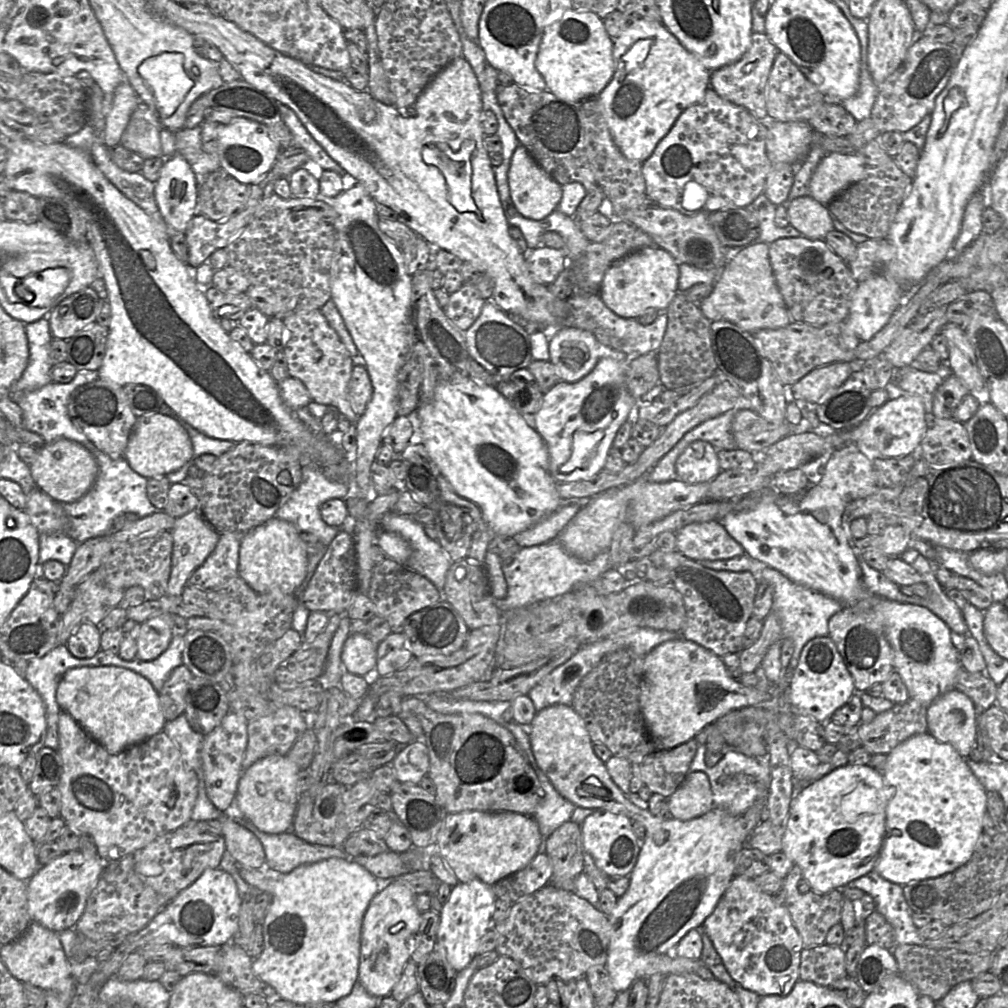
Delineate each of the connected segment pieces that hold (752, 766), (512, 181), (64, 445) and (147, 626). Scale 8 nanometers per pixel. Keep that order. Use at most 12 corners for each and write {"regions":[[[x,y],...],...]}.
{"regions":[[[698,745],[689,771],[707,775],[715,807],[738,817],[770,786],[768,752],[728,751],[713,767]],[[519,144],[508,171],[511,199],[525,218],[557,209],[562,185]],[[68,439],[46,443],[29,468],[59,503],[81,499],[99,470]],[[169,614],[136,627],[136,658],[152,661],[169,646]]]}

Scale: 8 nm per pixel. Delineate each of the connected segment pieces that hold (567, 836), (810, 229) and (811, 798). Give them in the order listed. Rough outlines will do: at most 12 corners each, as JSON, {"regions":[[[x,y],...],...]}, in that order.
{"regions":[[[566,821],[545,840],[551,883],[574,891],[584,870],[580,826]],[[811,196],[786,203],[789,224],[808,239],[834,230],[828,207]],[[846,764],[792,799],[782,851],[812,892],[874,870],[894,787]]]}

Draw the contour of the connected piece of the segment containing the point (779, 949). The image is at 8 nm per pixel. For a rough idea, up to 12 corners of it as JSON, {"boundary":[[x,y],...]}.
{"boundary":[[734,876],[701,930],[760,997],[799,981],[786,907]]}

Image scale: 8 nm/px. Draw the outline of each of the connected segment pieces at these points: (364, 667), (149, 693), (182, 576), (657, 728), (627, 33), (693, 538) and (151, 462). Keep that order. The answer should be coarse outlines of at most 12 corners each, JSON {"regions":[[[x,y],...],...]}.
{"regions":[[[351,633],[341,660],[345,671],[364,676],[377,665],[377,644]],[[117,666],[76,667],[56,702],[110,754],[162,732],[158,692]],[[193,510],[175,520],[166,596],[181,598],[220,534]],[[683,637],[643,657],[656,750],[769,698]],[[661,23],[614,39],[599,103],[643,163],[710,72]],[[718,521],[675,534],[676,550],[697,562],[732,559],[743,547]],[[159,412],[138,417],[125,450],[147,479],[192,455],[187,430]]]}

